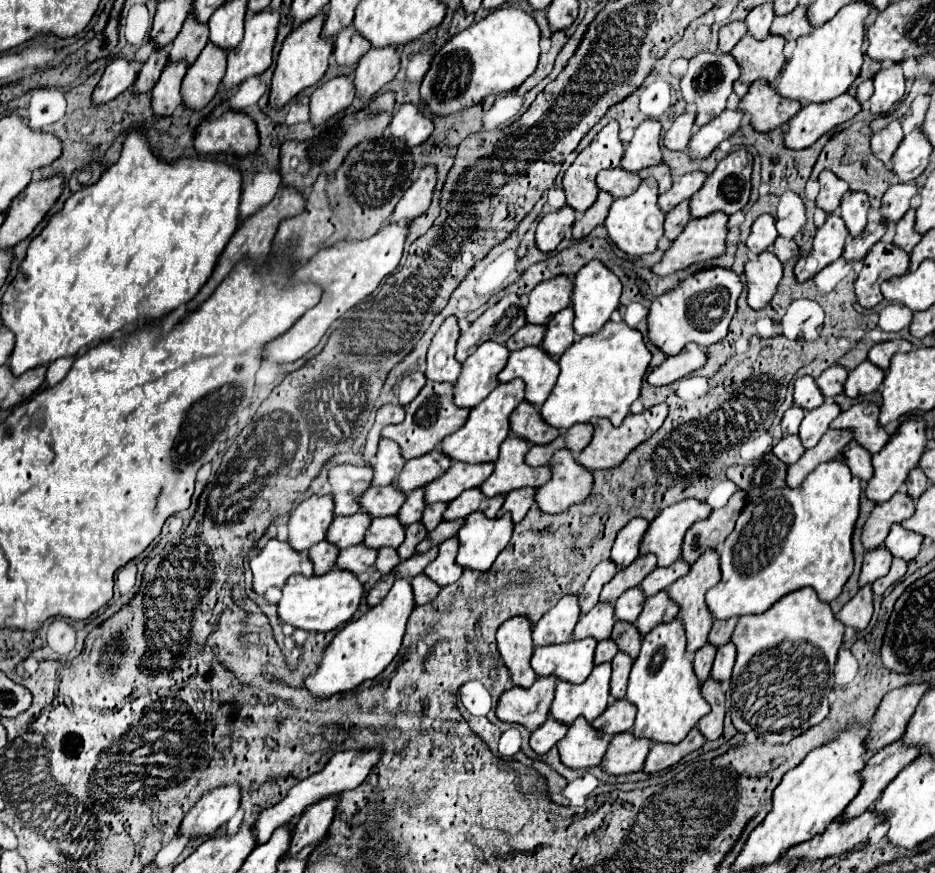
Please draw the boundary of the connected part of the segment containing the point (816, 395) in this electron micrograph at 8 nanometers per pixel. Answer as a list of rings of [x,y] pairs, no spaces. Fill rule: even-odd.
[[[802,376],[794,382],[794,404],[802,410],[814,410],[824,402],[820,390],[816,388],[816,380],[812,376]]]

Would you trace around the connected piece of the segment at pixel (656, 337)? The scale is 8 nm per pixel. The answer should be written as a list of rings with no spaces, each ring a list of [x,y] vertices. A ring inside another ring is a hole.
[[[708,268],[680,280],[680,284],[658,298],[648,310],[648,338],[666,356],[678,354],[688,342],[710,346],[728,334],[730,320],[736,312],[736,300],[742,292],[740,278],[726,268]]]

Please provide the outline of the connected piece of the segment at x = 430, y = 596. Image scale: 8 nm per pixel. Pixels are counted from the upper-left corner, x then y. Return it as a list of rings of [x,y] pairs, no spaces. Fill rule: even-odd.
[[[424,574],[412,578],[412,592],[414,592],[414,606],[424,606],[436,598],[440,592],[438,584],[432,584],[432,580],[424,580]]]

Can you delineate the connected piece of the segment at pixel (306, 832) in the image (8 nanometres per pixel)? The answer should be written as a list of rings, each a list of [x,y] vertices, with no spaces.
[[[338,794],[326,796],[324,800],[318,800],[316,804],[310,804],[302,812],[302,816],[300,816],[300,820],[294,828],[294,834],[292,834],[288,856],[298,854],[300,850],[316,846],[320,842],[320,838],[326,834],[330,822],[334,820],[338,800],[340,800]]]

